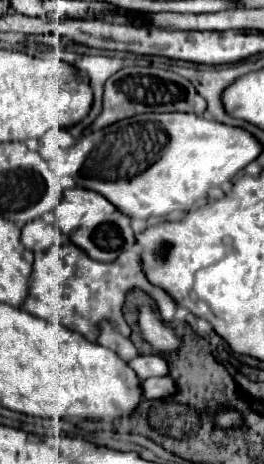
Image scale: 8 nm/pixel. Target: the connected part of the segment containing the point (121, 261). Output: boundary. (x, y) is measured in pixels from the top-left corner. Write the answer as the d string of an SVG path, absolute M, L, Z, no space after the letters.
M66 242L66 250L62 246L52 246L46 252L34 254L32 274L30 274L30 292L22 302L22 310L34 314L38 318L46 318L48 322L62 324L74 332L80 332L86 340L96 342L98 338L98 322L110 320L118 326L122 336L130 336L130 326L122 316L122 306L126 294L132 288L140 288L146 292L158 306L158 314L164 322L170 322L176 312L176 302L160 288L154 288L146 276L142 276L142 264L138 262L138 252L124 252L118 260L110 264L102 264L98 260L90 260L86 252L82 252L72 242Z

